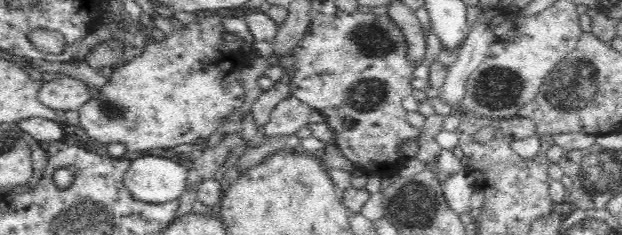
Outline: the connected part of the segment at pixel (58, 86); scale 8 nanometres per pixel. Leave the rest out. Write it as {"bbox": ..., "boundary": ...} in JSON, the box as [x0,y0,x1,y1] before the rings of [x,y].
{"bbox":[37,76,95,111],"boundary":[[[57,76],[50,82],[43,82],[37,98],[51,110],[78,111],[88,100],[95,98],[83,81],[72,77]]]}

